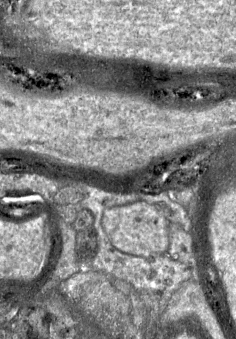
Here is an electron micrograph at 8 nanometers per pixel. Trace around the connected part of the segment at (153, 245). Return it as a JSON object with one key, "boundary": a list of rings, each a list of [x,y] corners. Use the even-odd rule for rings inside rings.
{"boundary":[[[144,201],[114,206],[103,212],[102,227],[112,245],[119,251],[140,257],[167,253],[169,247],[169,221],[154,205]]]}

